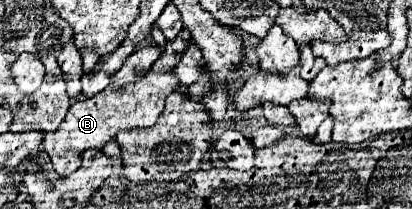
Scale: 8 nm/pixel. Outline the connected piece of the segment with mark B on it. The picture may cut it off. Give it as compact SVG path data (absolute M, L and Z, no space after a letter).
M189 29L181 31L183 37L177 37L175 41L169 41L169 49L161 55L153 69L141 77L137 83L127 85L123 91L115 91L113 87L107 87L105 91L97 93L91 99L83 99L71 105L67 111L67 117L63 119L61 127L53 133L43 133L43 147L47 155L51 157L53 169L61 175L67 177L73 171L81 167L81 153L85 149L101 149L103 143L111 141L119 131L123 129L137 129L137 127L151 127L157 123L157 117L163 113L165 99L169 97L171 91L177 91L179 81L175 77L175 65L179 63L179 57L183 55L183 49L191 43L191 33Z

